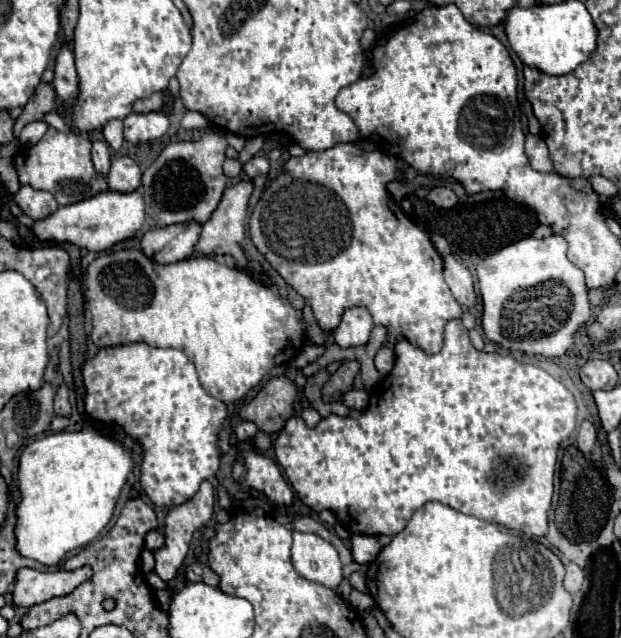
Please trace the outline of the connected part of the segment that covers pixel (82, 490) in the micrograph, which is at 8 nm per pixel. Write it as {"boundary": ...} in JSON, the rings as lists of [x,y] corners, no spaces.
{"boundary":[[[89,428],[79,432],[55,432],[27,444],[19,458],[19,490],[21,502],[17,508],[17,550],[45,566],[57,564],[69,550],[83,548],[93,542],[109,524],[121,488],[133,470],[133,454],[121,442]]]}

